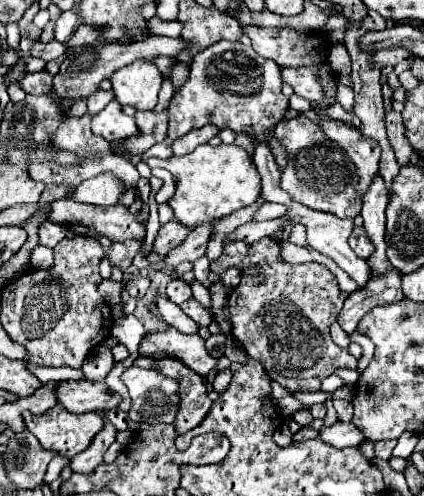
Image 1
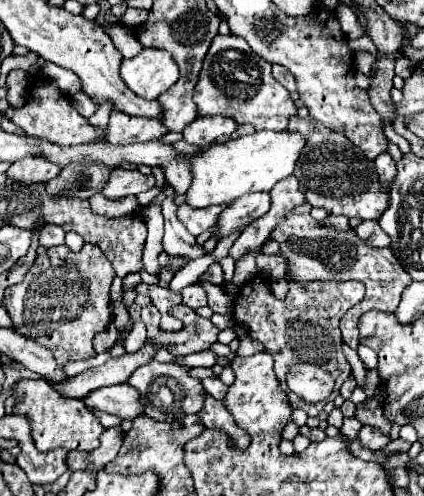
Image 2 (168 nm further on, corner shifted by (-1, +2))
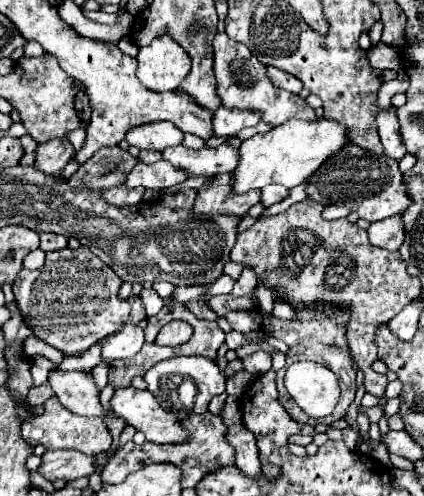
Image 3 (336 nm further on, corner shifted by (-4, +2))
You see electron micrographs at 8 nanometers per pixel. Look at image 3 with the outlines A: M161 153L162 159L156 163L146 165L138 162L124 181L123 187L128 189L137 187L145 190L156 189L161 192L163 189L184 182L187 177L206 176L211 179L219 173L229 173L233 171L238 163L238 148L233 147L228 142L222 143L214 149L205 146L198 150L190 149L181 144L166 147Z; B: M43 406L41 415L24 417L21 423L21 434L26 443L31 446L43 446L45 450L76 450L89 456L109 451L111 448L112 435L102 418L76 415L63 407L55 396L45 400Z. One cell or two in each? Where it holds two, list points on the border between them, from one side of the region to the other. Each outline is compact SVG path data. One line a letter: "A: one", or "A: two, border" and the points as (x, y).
A: two, border (161, 160), (167, 160), (173, 166), (180, 168), (188, 176)
B: one

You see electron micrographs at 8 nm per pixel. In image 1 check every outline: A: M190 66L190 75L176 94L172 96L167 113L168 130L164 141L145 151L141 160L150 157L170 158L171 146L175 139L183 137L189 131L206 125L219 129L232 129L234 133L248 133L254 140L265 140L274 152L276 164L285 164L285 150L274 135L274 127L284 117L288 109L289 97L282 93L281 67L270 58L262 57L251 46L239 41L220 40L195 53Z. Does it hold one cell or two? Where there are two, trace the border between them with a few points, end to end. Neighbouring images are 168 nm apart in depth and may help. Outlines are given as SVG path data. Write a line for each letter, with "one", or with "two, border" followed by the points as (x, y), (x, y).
A: one

